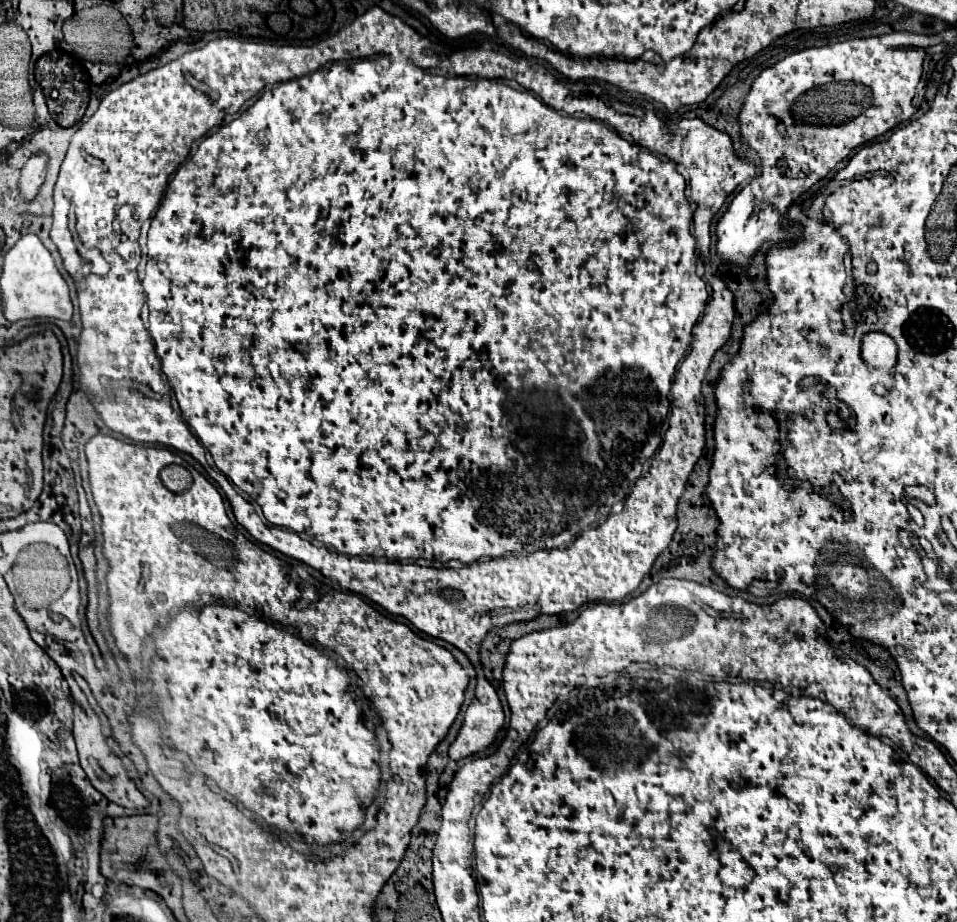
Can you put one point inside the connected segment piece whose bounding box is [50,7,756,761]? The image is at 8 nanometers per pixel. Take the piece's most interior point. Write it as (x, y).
(326, 272)

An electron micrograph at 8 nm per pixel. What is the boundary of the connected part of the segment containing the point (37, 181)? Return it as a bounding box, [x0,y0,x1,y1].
[20,153,46,201]

